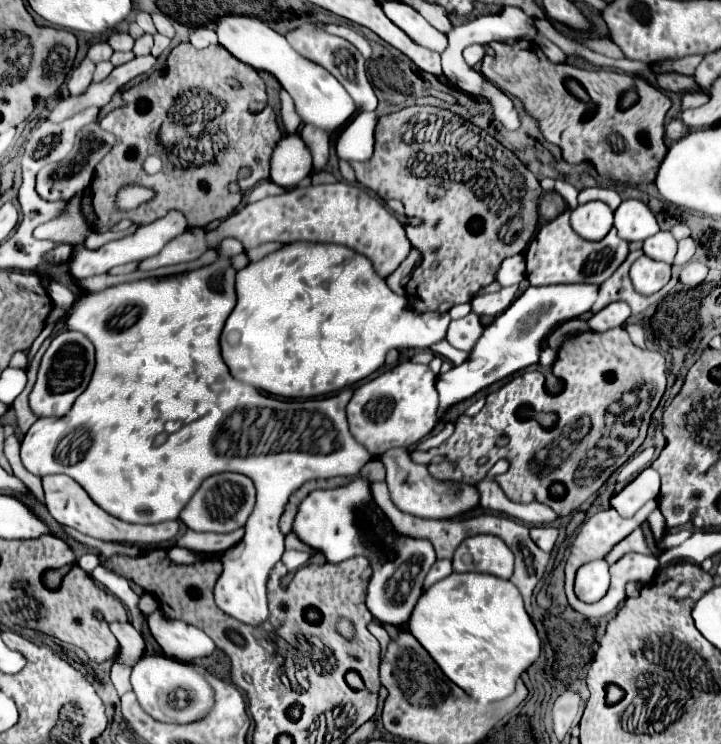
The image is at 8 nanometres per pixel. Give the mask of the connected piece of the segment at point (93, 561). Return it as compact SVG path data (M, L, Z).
M85 554L85 556L81 556L81 558L79 558L79 562L77 562L77 564L79 564L79 568L81 568L81 570L85 570L85 572L89 574L95 566L99 566L99 562L101 562L101 558L99 558L97 554Z

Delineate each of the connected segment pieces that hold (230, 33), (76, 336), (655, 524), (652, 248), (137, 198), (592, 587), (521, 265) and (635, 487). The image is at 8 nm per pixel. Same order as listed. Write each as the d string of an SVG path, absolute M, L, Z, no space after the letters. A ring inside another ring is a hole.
M227 14L217 24L217 36L219 36L219 44L225 50L229 50L237 60L241 60L257 70L271 72L275 76L283 84L283 88L291 94L291 98L295 100L297 114L301 116L301 120L305 124L313 124L313 126L335 132L355 112L355 104L353 104L351 96L343 90L343 86L335 80L333 74L329 74L325 68L317 66L315 62L299 56L283 34L275 32L259 18Z
M79 332L57 334L51 340L47 352L43 354L43 360L37 372L37 382L29 394L31 412L37 418L65 416L71 410L77 396L87 388L93 374L93 366L95 366L95 350L93 350L93 344L85 336L81 336Z
M653 510L653 512L647 516L647 524L649 524L649 530L651 530L651 534L653 534L655 544L661 544L661 542L663 542L663 536L667 534L663 514L661 514L659 510Z
M657 232L655 236L651 236L643 242L643 252L653 260L671 264L673 256L677 252L677 240L671 236L671 232Z
M127 186L119 192L117 202L119 202L119 206L139 206L139 204L143 204L143 200L149 200L149 198L153 198L153 192L149 188Z
M593 560L583 564L575 574L575 594L583 602L597 602L609 588L609 564L605 560Z
M515 254L515 256L505 258L501 262L497 274L495 274L495 282L503 288L519 284L523 278L525 278L525 258L523 258L523 254Z
M651 466L645 468L633 482L629 482L621 492L611 496L611 508L617 512L637 512L647 500L659 494L659 472Z

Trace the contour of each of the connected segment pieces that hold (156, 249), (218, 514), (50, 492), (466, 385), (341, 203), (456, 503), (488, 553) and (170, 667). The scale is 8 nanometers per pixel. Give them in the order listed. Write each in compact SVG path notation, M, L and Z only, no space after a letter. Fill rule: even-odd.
M171 210L163 218L151 222L147 226L139 226L137 232L133 232L129 236L121 238L121 240L111 240L97 250L89 250L89 248L85 248L85 244L81 244L73 250L71 274L75 274L75 276L95 276L95 274L107 272L109 268L113 268L117 264L127 264L127 260L145 260L149 256L158 254L169 240L179 236L185 230L187 230L185 216L178 210Z
M225 472L225 474L215 474L211 478L207 478L199 490L193 494L193 498L189 500L189 504L181 510L181 520L189 530L195 532L233 532L235 528L241 528L249 514L253 512L255 506L255 486L253 482L243 476L243 474L233 474L233 472Z
M51 474L43 478L43 490L45 490L45 506L49 514L63 526L75 528L81 534L93 536L97 540L105 542L123 542L123 544L137 544L137 546L157 546L163 542L169 542L177 536L179 532L179 522L161 522L153 526L143 526L143 524L129 524L123 520L117 520L115 516L107 514L103 508L99 508L89 494L75 484L73 478L65 474Z
M595 284L529 286L519 296L519 300L515 300L503 314L499 314L489 326L485 326L483 338L475 342L475 348L471 348L469 358L459 366L459 374L443 374L443 386L437 386L437 420L441 420L451 406L475 396L477 392L527 366L537 364L541 356L541 342L545 342L561 324L589 312L597 298L597 290L599 286Z
M345 182L293 188L285 194L247 204L223 220L215 230L207 232L209 248L215 248L215 244L227 236L241 240L245 248L253 248L263 242L287 244L299 240L343 244L357 250L359 254L365 254L381 278L387 278L391 272L395 272L395 268L399 268L399 264L411 252L411 242L405 236L403 224L363 188Z
M389 448L381 458L387 472L387 486L391 500L403 512L409 512L419 518L455 518L479 506L479 490L471 484L455 484L431 478L425 466L419 466L411 460L405 448Z
M479 534L463 540L453 554L453 572L487 572L499 578L513 574L513 554L503 540Z
M143 656L131 672L131 684L141 708L159 722L187 724L203 718L213 706L213 690L207 680L187 664L167 656Z

